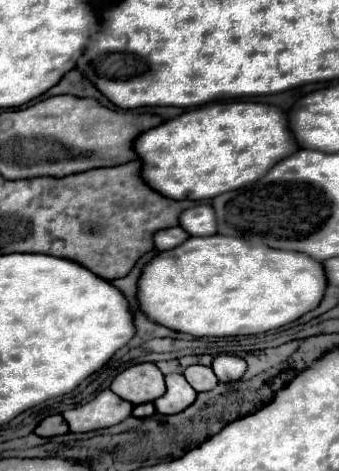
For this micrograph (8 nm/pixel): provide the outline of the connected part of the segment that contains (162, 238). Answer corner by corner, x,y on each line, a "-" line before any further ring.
170,227
170,229
162,229
154,235
154,243
158,251
168,251
172,247
182,245
190,235
182,229
182,227

